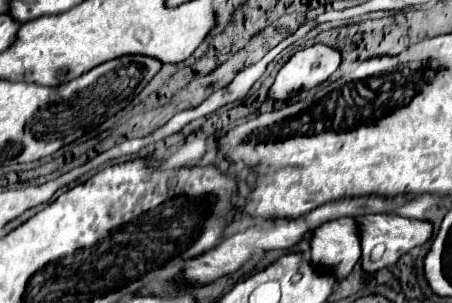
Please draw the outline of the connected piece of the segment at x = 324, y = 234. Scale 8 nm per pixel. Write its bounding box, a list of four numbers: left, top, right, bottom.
[312,217,360,279]

